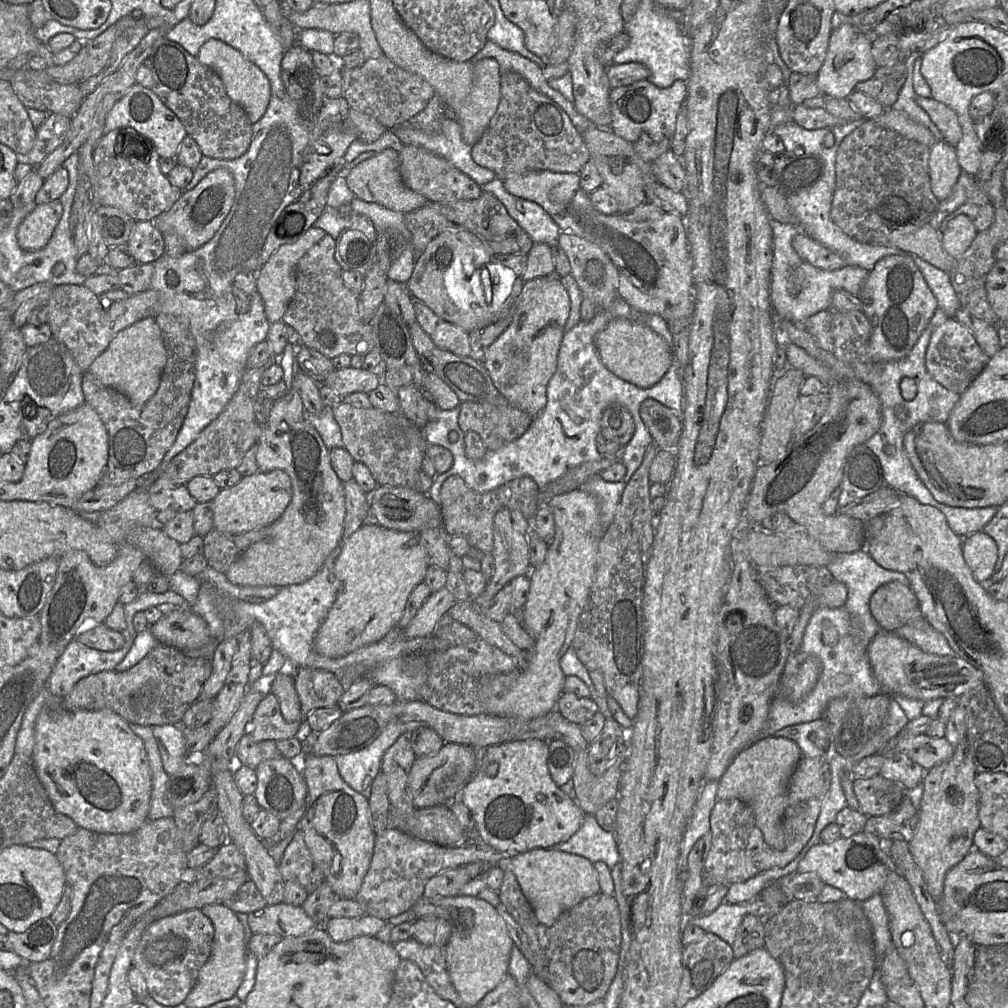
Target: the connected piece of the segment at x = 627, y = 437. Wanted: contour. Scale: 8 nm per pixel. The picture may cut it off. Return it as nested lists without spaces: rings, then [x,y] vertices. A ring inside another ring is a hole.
[[[612,403],[603,410],[600,433],[607,441],[614,441],[625,446],[632,439],[634,431],[633,417],[625,406]]]

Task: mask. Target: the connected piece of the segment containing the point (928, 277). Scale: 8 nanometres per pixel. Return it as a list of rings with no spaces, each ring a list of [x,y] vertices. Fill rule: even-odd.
[[[917,255],[912,256],[915,264],[936,297],[938,307],[942,309],[948,317],[955,318],[957,311],[962,306],[953,288],[950,274]]]

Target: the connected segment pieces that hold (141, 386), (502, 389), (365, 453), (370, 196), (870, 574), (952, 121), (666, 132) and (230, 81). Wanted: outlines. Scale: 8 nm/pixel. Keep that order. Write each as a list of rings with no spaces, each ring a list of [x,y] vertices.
[[[148,316],[119,332],[87,372],[104,386],[124,394],[133,404],[143,405],[157,392],[166,362],[162,331],[155,316]]]
[[[548,279],[518,304],[510,324],[489,346],[482,360],[499,393],[533,417],[541,413],[546,405],[547,385],[556,371],[569,313],[570,297],[562,279]]]
[[[344,402],[332,407],[340,426],[344,448],[355,462],[363,463],[380,486],[419,489],[417,474],[421,471],[425,446],[410,446],[408,439],[397,425],[397,414],[376,408],[356,408]]]
[[[387,148],[351,168],[345,175],[346,183],[356,198],[380,204],[388,209],[409,213],[423,207],[428,200],[404,185],[399,173],[398,152]]]
[[[865,548],[855,552],[835,554],[833,560],[825,567],[828,568],[834,579],[847,587],[848,597],[845,607],[851,618],[852,634],[856,641],[860,641],[862,649],[867,650],[872,639],[882,630],[872,616],[869,608],[869,601],[872,594],[880,586],[892,581],[899,581],[902,584],[910,586],[907,577],[901,572],[882,568],[868,554]]]
[[[918,96],[916,102],[940,130],[943,141],[956,147],[962,137],[962,129],[956,112],[933,98]]]
[[[648,79],[612,88],[609,96],[612,114],[609,130],[631,143],[637,141],[643,134],[656,141],[671,139],[687,94],[687,81],[684,80],[677,80],[667,88],[659,88]]]
[[[209,39],[200,48],[197,59],[221,78],[229,98],[240,105],[255,124],[265,114],[271,96],[270,82],[264,72],[239,51],[221,40]]]

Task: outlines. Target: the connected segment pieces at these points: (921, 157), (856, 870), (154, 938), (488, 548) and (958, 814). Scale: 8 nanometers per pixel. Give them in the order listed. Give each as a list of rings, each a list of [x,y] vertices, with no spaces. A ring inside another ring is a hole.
[[[860,121],[839,146],[832,221],[851,238],[886,245],[893,231],[913,232],[930,222],[940,200],[934,195],[929,169],[930,148],[873,121]]]
[[[861,831],[849,838],[814,845],[798,863],[796,872],[813,872],[824,885],[835,887],[843,891],[848,899],[861,903],[875,894],[880,894],[887,874],[892,869],[895,869],[894,863],[884,841]]]
[[[191,909],[152,923],[142,934],[133,965],[143,974],[149,995],[159,1004],[183,1003],[194,987],[201,967],[210,957],[214,926],[201,909]]]
[[[450,476],[441,486],[439,505],[442,528],[447,536],[464,536],[472,547],[490,554],[494,546],[494,516],[497,511],[509,507],[531,520],[540,507],[540,489],[532,478],[523,476],[488,492],[479,493],[467,486],[459,476]]]
[[[965,739],[954,749],[950,760],[928,770],[923,779],[923,795],[914,829],[908,836],[908,844],[935,902],[942,897],[946,874],[974,848],[973,837],[980,827],[979,791],[974,783],[976,774],[969,744]]]

